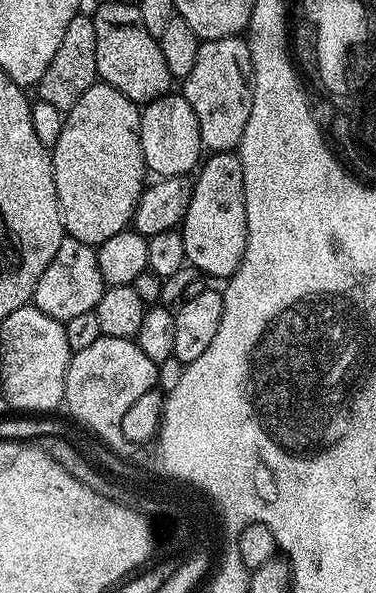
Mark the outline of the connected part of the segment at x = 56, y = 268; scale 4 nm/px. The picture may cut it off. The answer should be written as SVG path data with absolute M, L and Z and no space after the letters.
M65 236L49 268L45 268L45 272L41 272L41 280L37 280L33 304L45 312L45 316L53 316L64 323L84 312L93 312L106 286L99 270L96 249Z

